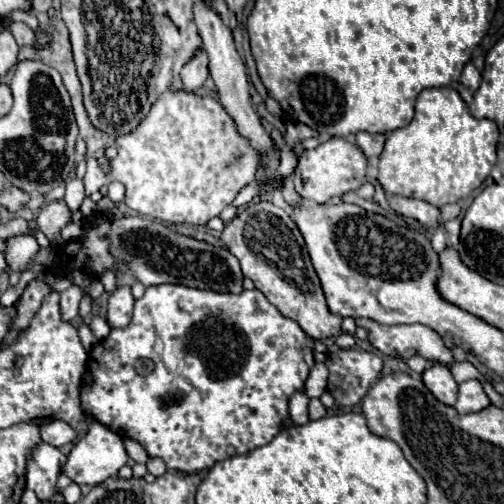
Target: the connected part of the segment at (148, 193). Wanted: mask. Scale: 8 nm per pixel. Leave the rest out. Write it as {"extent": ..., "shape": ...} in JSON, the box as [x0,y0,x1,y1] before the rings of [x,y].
{"extent":[84,91,260,225],"shape":[[[186,91],[164,93],[154,103],[148,117],[138,125],[136,131],[116,137],[116,149],[118,155],[110,159],[112,171],[106,177],[102,169],[96,165],[94,157],[86,159],[88,163],[88,171],[84,175],[86,195],[92,195],[104,183],[120,181],[126,187],[126,205],[130,209],[172,225],[174,223],[204,225],[208,219],[218,217],[220,211],[234,201],[236,193],[256,179],[256,169],[260,163],[258,151],[252,149],[248,141],[238,135],[234,121],[216,99],[212,99],[210,95]]]}

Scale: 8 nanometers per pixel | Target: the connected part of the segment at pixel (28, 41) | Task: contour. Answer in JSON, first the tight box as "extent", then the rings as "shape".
{"extent":[4,23,34,45],"shape":[[[4,23],[4,27],[10,27],[18,45],[32,45],[34,31],[26,23]]]}

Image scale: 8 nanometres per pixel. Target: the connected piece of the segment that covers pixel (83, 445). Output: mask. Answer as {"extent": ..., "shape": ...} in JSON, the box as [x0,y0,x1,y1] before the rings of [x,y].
{"extent":[62,421,128,485],"shape":[[[94,421],[90,425],[90,429],[86,431],[86,435],[72,447],[68,459],[62,467],[62,473],[68,475],[72,479],[72,483],[76,483],[76,485],[98,485],[98,483],[106,481],[108,477],[118,475],[120,467],[126,463],[128,463],[128,453],[124,449],[122,437],[116,435],[112,429],[104,427],[102,423]]]}

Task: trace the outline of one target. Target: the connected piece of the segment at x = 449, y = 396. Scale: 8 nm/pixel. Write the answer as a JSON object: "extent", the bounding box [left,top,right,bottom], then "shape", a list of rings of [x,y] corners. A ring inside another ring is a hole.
{"extent":[422,365,458,405],"shape":[[[430,365],[422,373],[422,383],[432,391],[432,395],[444,405],[454,405],[458,395],[458,383],[454,381],[448,367]]]}

